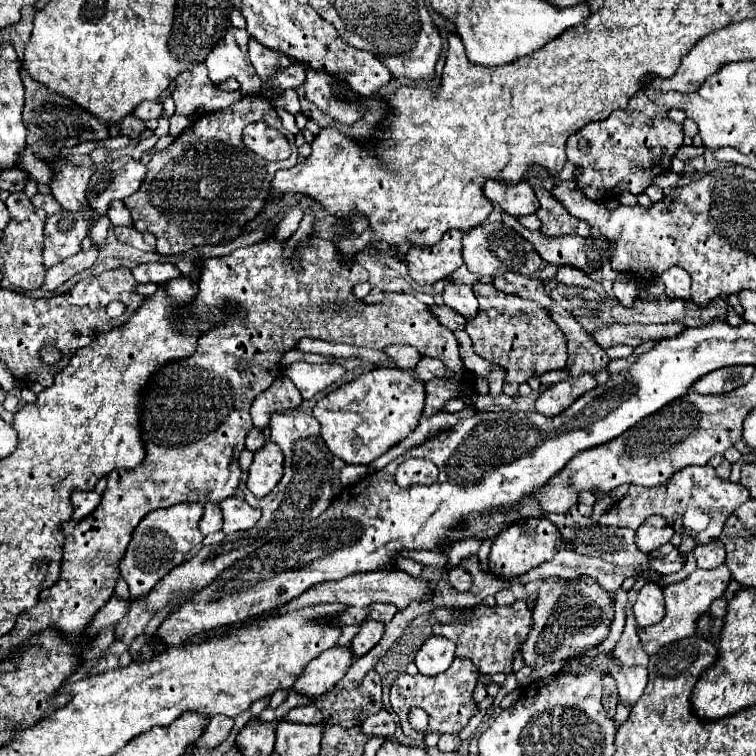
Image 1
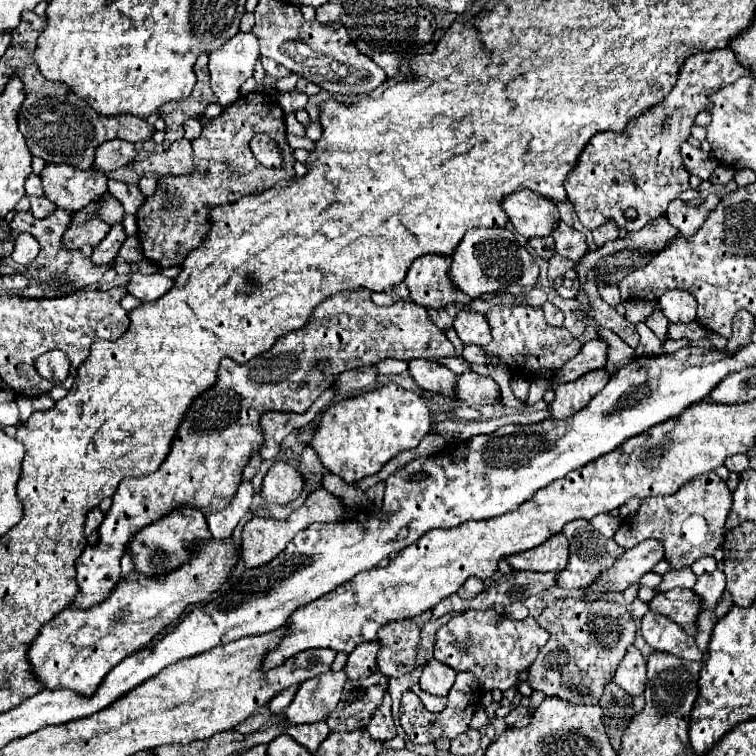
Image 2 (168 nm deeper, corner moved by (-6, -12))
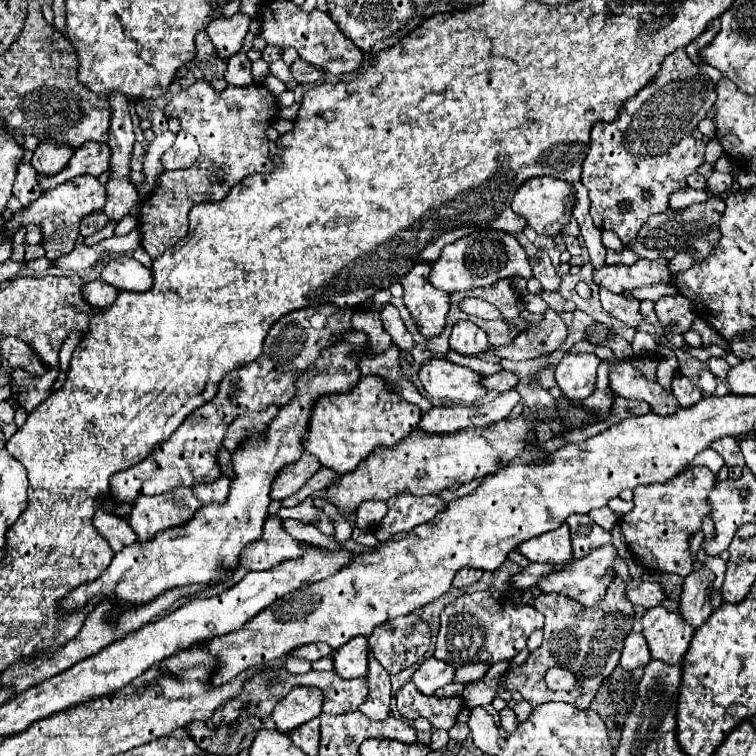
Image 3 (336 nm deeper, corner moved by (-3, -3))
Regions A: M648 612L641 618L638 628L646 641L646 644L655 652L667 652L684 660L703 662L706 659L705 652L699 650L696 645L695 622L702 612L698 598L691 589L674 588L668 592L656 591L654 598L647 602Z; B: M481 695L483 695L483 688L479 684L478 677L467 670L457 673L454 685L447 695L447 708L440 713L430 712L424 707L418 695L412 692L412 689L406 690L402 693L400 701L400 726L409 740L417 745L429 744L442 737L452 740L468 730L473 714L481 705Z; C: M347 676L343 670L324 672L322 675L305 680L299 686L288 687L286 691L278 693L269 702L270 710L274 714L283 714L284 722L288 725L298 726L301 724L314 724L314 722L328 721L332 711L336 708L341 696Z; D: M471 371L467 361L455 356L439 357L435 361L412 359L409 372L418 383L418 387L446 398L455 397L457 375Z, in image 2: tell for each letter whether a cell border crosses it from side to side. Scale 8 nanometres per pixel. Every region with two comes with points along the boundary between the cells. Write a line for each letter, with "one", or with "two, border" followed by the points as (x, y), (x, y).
A: two, border (649, 610), (652, 609), (662, 613), (675, 621), (690, 636), (694, 637)
B: one
C: two, border (298, 686), (291, 700), (284, 714)
D: two, border (434, 361), (448, 367), (456, 375)

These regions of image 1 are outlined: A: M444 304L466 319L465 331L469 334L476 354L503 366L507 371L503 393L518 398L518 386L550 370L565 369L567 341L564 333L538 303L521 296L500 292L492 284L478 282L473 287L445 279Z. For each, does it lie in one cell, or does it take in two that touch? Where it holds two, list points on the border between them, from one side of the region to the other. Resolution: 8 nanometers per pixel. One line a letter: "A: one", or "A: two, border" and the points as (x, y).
A: two, border (473, 286), (478, 303), (477, 311), (473, 316), (466, 319)

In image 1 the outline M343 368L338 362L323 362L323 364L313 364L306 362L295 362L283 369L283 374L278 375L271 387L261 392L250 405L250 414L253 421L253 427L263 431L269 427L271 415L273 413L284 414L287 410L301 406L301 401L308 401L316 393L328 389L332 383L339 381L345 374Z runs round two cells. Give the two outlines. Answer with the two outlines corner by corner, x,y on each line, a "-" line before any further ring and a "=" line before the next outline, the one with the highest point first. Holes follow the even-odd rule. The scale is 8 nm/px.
295,362
283,369
283,374
288,376
297,391
300,391
301,399
308,401
316,393
328,389
332,383
339,381
345,374
344,369
338,362
323,364
=
278,375
271,387
261,392
250,405
253,427
263,431
269,427
273,413
284,414
301,406
301,394
288,376

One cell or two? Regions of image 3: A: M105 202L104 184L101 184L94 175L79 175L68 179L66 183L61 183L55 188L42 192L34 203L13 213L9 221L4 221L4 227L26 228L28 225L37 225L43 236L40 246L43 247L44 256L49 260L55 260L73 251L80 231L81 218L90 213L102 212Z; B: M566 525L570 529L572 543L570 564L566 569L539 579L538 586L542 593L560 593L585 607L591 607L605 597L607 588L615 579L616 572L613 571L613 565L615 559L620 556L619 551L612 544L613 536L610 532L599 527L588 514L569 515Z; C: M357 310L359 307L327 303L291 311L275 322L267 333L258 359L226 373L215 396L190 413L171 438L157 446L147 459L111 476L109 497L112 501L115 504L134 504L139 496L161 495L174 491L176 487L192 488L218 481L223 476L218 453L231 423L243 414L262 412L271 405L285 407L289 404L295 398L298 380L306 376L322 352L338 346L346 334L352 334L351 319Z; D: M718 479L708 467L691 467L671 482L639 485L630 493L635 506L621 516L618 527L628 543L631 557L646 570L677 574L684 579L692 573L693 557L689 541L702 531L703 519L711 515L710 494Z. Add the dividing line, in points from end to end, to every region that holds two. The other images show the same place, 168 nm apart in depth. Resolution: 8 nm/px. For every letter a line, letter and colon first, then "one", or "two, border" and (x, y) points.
A: one
B: two, border (611, 544), (599, 546), (585, 556), (570, 562)
C: one
D: one

